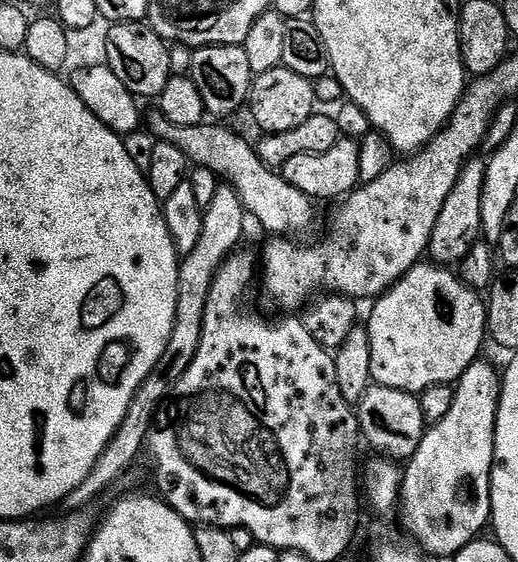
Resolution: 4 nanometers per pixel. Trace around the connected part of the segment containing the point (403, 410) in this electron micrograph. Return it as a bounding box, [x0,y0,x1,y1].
[355,384,427,463]

